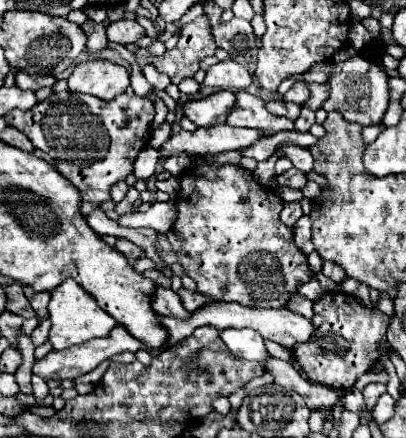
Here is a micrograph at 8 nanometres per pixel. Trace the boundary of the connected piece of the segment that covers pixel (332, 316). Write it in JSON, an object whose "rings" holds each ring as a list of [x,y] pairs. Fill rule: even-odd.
{"rings":[[[324,293],[318,301],[314,301],[314,317],[312,317],[314,333],[310,341],[298,343],[292,351],[304,373],[310,381],[318,381],[330,389],[350,389],[360,375],[370,369],[370,363],[378,357],[378,343],[386,337],[388,315],[378,309],[370,311],[360,305],[360,301],[346,293]],[[316,331],[318,345],[316,345]]]}

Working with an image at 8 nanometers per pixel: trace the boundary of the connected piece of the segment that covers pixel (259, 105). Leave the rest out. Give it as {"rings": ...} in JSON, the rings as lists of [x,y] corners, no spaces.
{"rings":[[[248,91],[236,93],[236,105],[228,115],[228,123],[234,127],[262,129],[266,131],[266,135],[294,129],[294,123],[288,117],[276,117],[268,113],[264,101],[256,95],[250,95]]]}

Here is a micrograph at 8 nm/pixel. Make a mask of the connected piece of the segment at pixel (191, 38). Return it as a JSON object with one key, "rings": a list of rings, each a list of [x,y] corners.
{"rings":[[[200,15],[182,27],[178,45],[172,51],[166,51],[162,57],[152,57],[150,63],[162,73],[170,75],[172,83],[178,85],[184,77],[194,77],[200,59],[214,55],[214,49],[216,43],[210,35],[208,19],[206,15]]]}

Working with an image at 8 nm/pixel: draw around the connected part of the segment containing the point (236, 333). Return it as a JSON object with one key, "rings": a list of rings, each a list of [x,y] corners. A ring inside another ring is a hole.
{"rings":[[[224,329],[224,331],[220,331],[220,339],[230,349],[232,355],[236,355],[240,359],[258,361],[260,365],[264,365],[266,347],[264,347],[264,339],[262,339],[262,335],[258,335],[258,331]]]}

